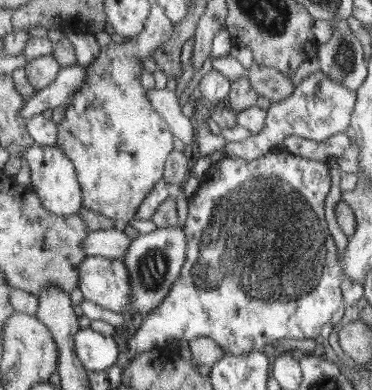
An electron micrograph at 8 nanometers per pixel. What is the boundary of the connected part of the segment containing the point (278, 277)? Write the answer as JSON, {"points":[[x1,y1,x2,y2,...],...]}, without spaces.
{"points":[[284,145,273,147,263,156,254,161,248,161,241,157,224,157,213,163,206,173,200,178,200,189,194,197,188,201,188,215,183,230,187,237,186,261,184,262,180,275,172,284,167,298,153,309,143,319,138,319,137,330,132,336,128,336,128,349,126,352,127,363,122,363,126,369,131,359,154,347,165,347,168,339,184,339,190,341,197,337,209,337,213,339,225,353,242,355,250,352,259,352,269,344,277,344,284,337,292,339,306,339,320,334,322,325,326,323,336,324,344,315,345,304,342,292,345,288,342,266,338,258,338,249,332,239,332,234,324,219,324,195,330,193,330,177,328,177,328,165,324,161,310,161,305,157,296,156,288,152]]}

